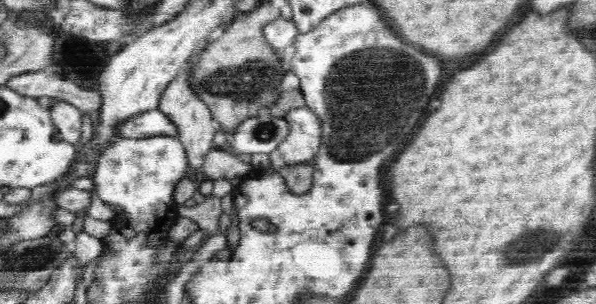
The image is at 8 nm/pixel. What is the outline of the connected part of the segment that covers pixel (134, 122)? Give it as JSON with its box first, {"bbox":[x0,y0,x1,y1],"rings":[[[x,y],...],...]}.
{"bbox":[117,107,178,139],"rings":[[[158,107],[125,119],[125,122],[117,127],[117,132],[119,137],[129,139],[141,139],[153,135],[170,135],[170,137],[178,135],[176,123]]]}

